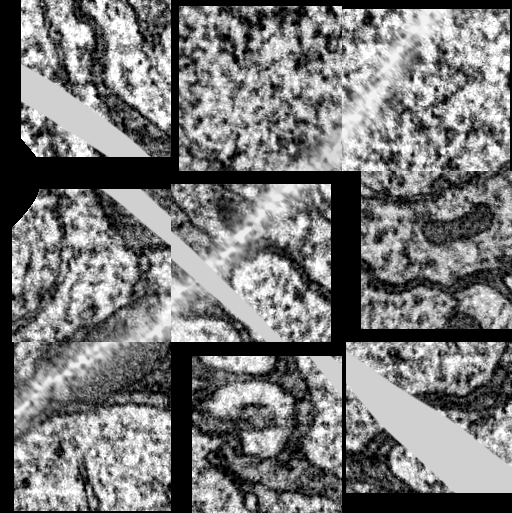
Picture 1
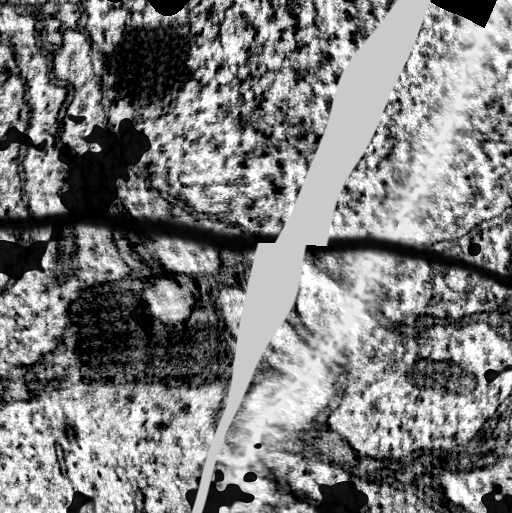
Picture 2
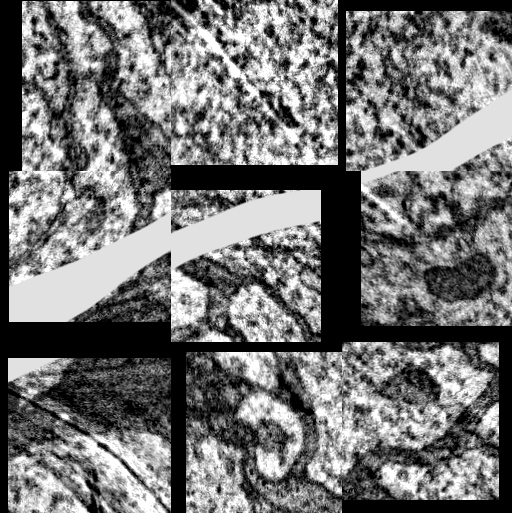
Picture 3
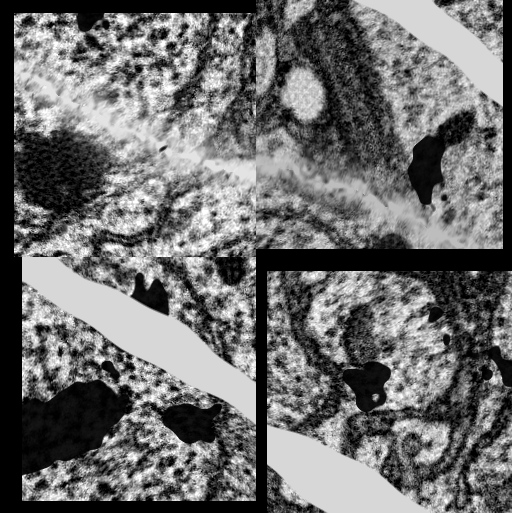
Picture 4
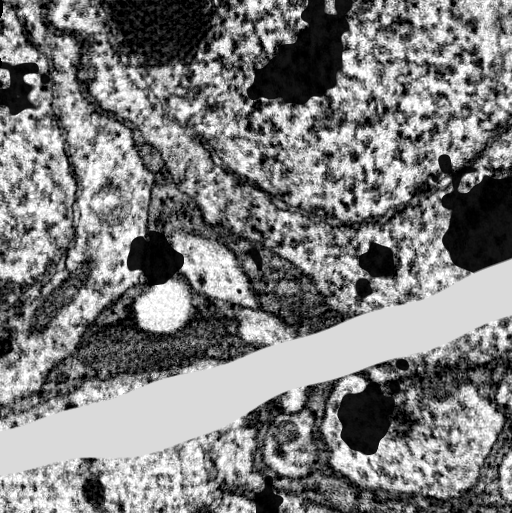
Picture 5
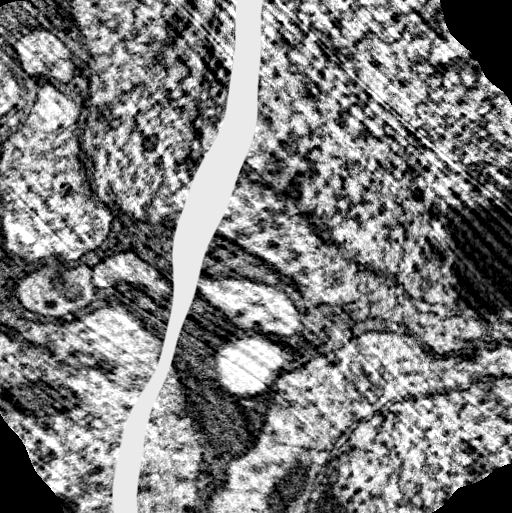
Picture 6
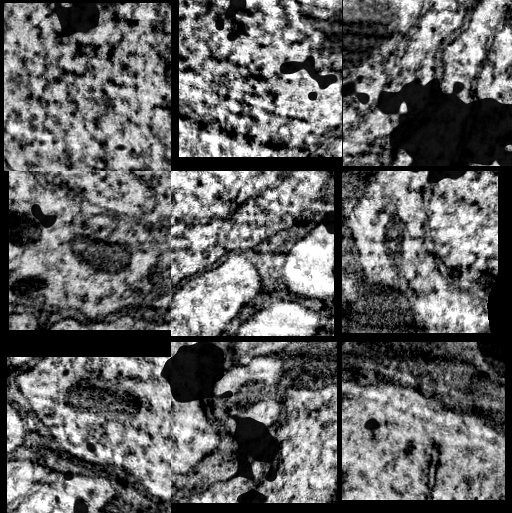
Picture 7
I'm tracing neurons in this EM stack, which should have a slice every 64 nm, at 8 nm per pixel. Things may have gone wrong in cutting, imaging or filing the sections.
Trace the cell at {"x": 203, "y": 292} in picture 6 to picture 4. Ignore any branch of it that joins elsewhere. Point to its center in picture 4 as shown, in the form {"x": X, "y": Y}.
{"x": 256, "y": 66}

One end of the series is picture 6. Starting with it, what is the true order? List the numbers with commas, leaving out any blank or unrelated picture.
6, 5, 4, 2, 7, 3, 1

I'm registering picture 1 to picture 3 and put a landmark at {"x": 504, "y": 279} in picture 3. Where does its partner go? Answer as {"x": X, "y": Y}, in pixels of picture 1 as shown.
{"x": 498, "y": 228}

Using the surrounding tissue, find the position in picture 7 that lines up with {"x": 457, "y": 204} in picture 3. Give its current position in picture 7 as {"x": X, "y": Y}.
{"x": 96, "y": 186}

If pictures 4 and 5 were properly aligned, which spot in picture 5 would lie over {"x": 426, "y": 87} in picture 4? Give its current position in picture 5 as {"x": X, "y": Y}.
{"x": 135, "y": 469}

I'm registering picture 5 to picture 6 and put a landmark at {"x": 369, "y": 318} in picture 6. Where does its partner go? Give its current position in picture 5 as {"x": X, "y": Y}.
{"x": 167, "y": 169}

